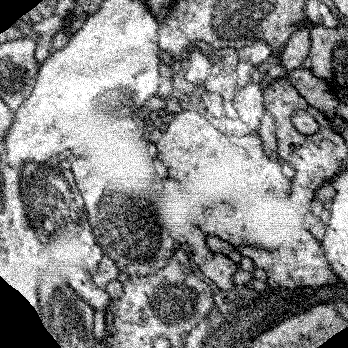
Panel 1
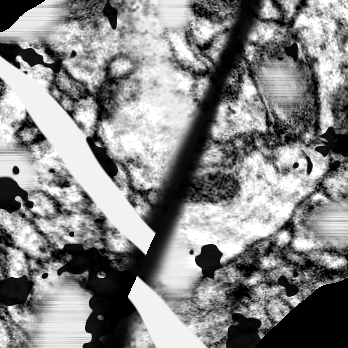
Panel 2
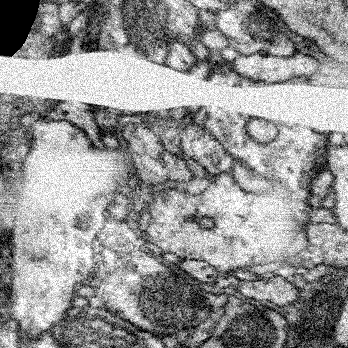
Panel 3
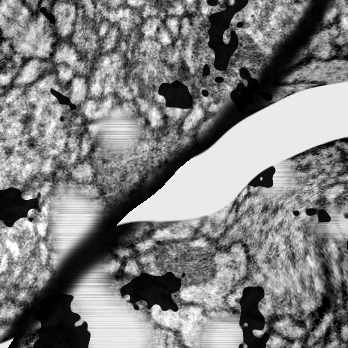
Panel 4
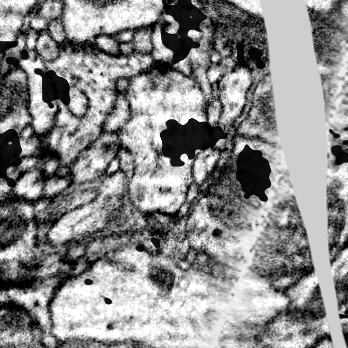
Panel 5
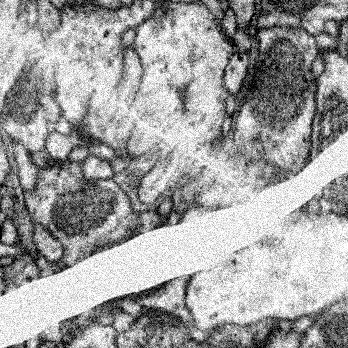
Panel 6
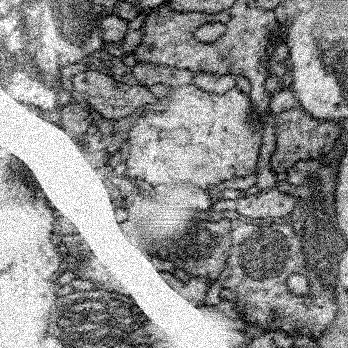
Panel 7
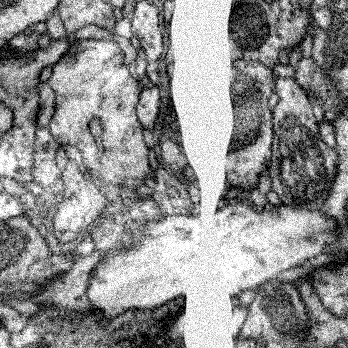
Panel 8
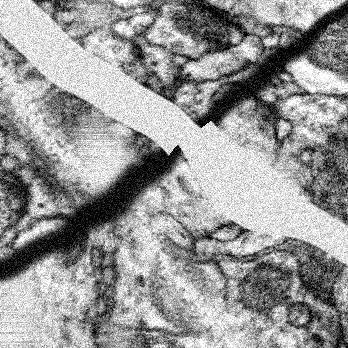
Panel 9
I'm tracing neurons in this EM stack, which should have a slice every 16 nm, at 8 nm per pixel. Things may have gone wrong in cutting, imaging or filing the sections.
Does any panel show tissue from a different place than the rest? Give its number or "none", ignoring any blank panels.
4

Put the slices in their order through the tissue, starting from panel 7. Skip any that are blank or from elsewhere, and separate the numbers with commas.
7, 8, 3, 6, 5, 9, 2, 1

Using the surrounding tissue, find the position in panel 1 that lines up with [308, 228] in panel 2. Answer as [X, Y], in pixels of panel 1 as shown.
[20, 64]

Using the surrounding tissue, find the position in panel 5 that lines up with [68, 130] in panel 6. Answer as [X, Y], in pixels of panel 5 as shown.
[29, 137]

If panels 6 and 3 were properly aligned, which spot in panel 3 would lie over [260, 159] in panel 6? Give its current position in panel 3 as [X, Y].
[115, 263]

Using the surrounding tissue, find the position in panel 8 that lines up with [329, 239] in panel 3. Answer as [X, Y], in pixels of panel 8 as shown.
[75, 6]

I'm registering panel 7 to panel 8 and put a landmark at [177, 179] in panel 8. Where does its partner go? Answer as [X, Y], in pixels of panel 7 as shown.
[117, 198]

